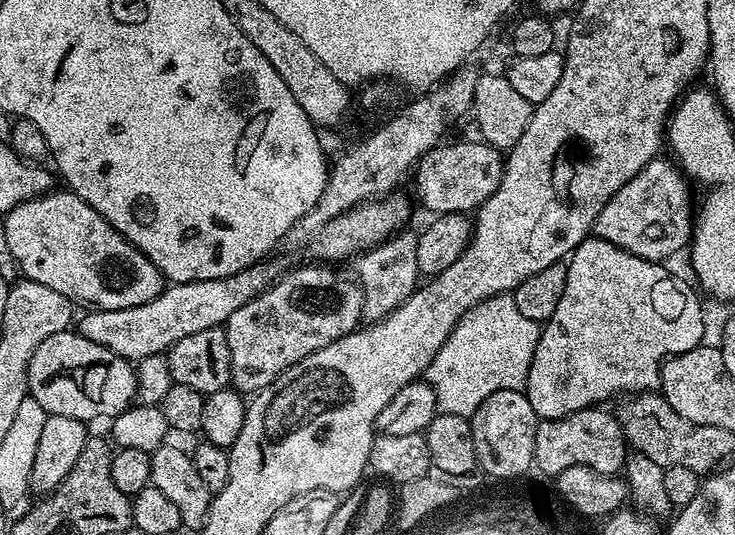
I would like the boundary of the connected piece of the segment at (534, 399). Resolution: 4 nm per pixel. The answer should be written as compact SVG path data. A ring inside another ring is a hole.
M595 234L583 240L567 257L566 263L568 269L566 286L562 286L562 298L558 298L555 313L543 321L537 354L530 362L528 371L526 395L540 420L566 418L583 408L603 405L603 400L612 400L615 396L659 389L660 365L669 356L681 356L701 347L703 340L700 339L704 336L704 308L700 305L701 297L695 291L685 294L677 316L663 312L656 305L656 287L664 276L663 263L638 258ZM559 315L568 318L568 332L549 332L560 320Z

